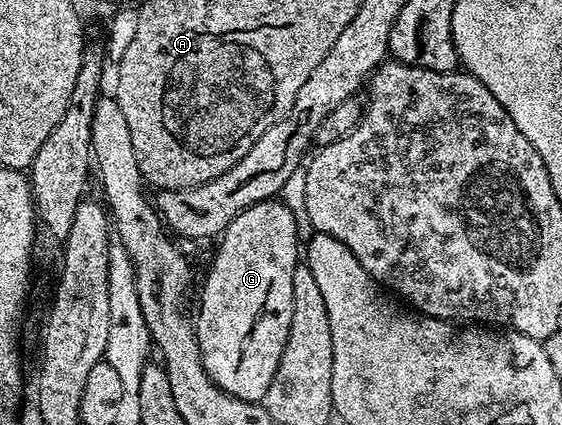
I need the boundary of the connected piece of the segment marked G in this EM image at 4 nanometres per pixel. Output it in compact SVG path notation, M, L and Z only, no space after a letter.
M281 200L260 202L239 212L239 216L235 216L224 234L220 235L217 244L217 255L201 286L201 307L195 317L195 333L203 368L223 392L239 400L260 403L267 388L271 388L271 376L275 376L275 368L283 356L291 328L291 280L299 265L297 218L292 208L284 206Z

